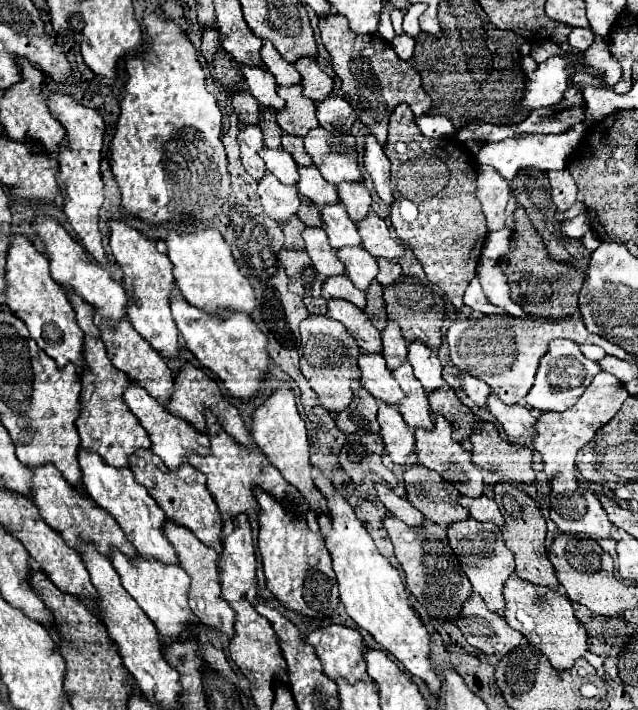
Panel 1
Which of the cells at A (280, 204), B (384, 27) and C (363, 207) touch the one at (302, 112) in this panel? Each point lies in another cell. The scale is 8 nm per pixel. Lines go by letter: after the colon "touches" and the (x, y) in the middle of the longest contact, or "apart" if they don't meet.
A: apart
B: apart
C: apart

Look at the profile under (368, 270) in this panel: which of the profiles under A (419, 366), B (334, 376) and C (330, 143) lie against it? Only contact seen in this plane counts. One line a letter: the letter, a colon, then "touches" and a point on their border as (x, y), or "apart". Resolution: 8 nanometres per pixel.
A: apart
B: apart
C: apart

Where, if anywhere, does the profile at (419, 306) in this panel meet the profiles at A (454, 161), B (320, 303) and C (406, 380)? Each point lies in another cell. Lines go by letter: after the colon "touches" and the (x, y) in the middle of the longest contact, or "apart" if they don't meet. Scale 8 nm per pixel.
A: touches (421, 266)
B: apart
C: apart

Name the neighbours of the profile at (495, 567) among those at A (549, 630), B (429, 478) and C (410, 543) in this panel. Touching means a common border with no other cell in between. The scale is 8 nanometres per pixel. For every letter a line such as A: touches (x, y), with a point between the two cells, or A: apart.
A: touches (502, 592)
B: touches (457, 521)
C: touches (458, 560)

